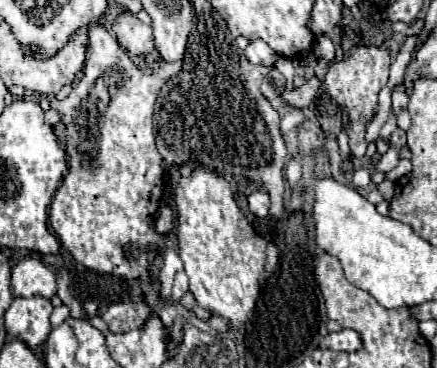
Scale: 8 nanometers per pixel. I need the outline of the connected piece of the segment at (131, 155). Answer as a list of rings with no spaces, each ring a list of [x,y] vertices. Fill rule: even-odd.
[[[91,24],[89,56],[85,62],[83,78],[73,88],[69,100],[51,100],[51,108],[61,114],[61,122],[65,124],[65,152],[69,160],[69,170],[63,176],[63,182],[57,188],[49,208],[51,228],[55,230],[61,246],[67,248],[79,264],[95,272],[115,274],[123,278],[147,278],[149,266],[155,258],[155,254],[151,252],[167,252],[163,236],[155,230],[155,213],[163,196],[163,158],[155,148],[153,106],[157,102],[161,86],[171,76],[179,74],[181,68],[182,61],[175,64],[163,62],[157,70],[143,72],[133,64],[127,50],[119,46],[113,34],[109,34],[101,24]],[[83,138],[93,144],[95,152],[79,152],[77,146],[83,142]]]

